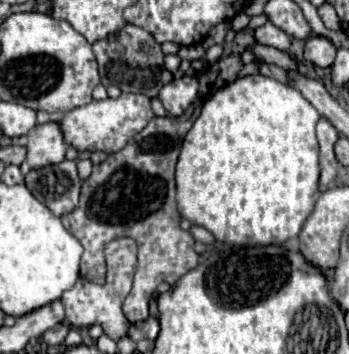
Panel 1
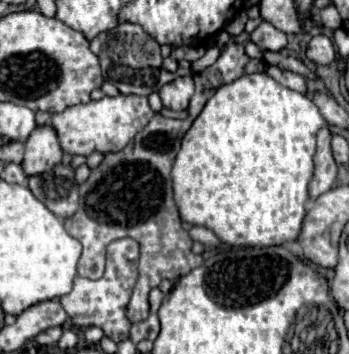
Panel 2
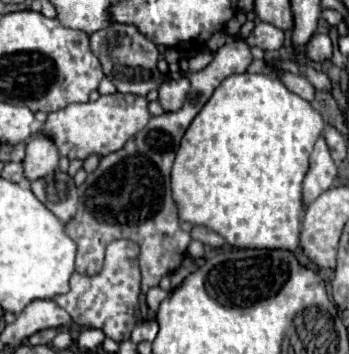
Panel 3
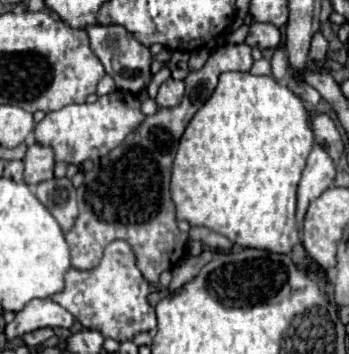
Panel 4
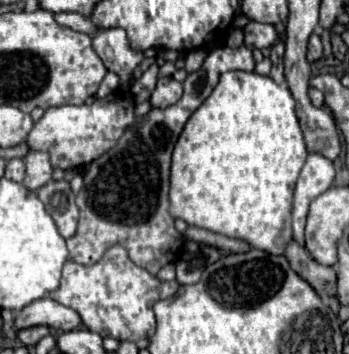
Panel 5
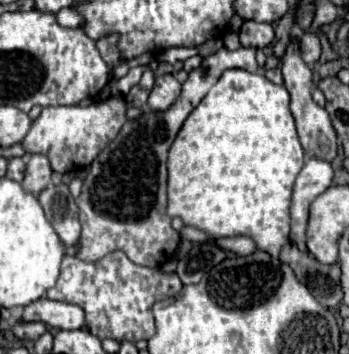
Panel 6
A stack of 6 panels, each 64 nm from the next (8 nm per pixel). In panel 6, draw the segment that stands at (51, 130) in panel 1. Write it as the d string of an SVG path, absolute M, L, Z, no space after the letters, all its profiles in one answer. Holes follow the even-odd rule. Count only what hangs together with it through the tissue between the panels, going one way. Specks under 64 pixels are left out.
M30 154L26 162L26 176L22 180L22 188L26 192L40 192L50 184L52 168L44 154Z

